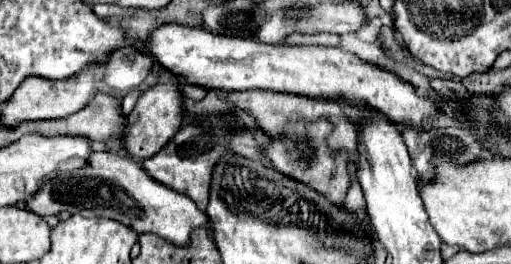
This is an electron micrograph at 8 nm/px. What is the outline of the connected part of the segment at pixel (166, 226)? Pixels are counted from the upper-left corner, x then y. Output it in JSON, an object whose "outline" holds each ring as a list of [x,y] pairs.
{"outline":[[[92,152],[88,156],[88,166],[68,174],[56,174],[56,178],[40,186],[40,190],[26,202],[26,208],[40,216],[58,216],[60,212],[68,212],[84,218],[110,218],[136,232],[154,232],[176,246],[188,244],[194,228],[206,226],[210,230],[208,216],[198,210],[188,196],[152,180],[132,158],[122,158],[110,152]]]}

